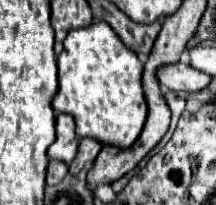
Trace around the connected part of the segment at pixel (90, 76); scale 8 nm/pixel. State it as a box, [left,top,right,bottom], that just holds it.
[52,21,146,149]

